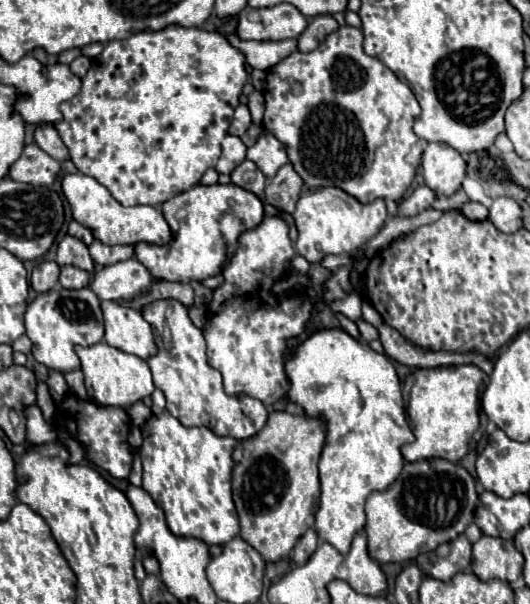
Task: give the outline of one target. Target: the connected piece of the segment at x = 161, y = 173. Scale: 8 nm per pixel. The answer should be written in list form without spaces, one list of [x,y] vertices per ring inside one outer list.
[[[169,26],[165,30],[159,32],[139,32],[133,34],[131,38],[125,40],[111,40],[105,44],[103,52],[93,58],[91,70],[87,72],[87,76],[83,78],[83,88],[81,92],[63,102],[61,104],[61,122],[55,124],[55,130],[59,132],[63,144],[67,146],[69,154],[71,154],[71,162],[77,166],[79,172],[95,178],[101,186],[107,186],[107,190],[111,190],[111,196],[121,202],[123,206],[137,206],[137,204],[151,204],[151,206],[159,206],[163,202],[167,202],[169,198],[173,198],[179,192],[185,192],[189,188],[193,188],[195,184],[199,184],[201,176],[205,174],[205,170],[211,166],[215,166],[215,162],[219,160],[221,154],[221,138],[227,134],[227,128],[231,124],[231,114],[235,110],[235,106],[239,104],[239,96],[241,96],[241,88],[247,80],[247,70],[245,70],[245,58],[239,50],[235,50],[225,36],[221,36],[219,32],[207,32],[207,30],[199,30],[199,28],[181,28],[181,26]]]

